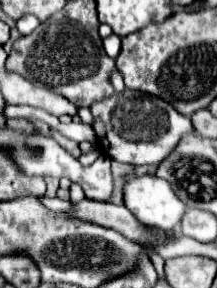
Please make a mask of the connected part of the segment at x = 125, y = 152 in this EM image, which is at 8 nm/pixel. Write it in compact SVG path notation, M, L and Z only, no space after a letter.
M124 90L124 94L112 94L110 98L92 104L90 110L94 116L92 128L102 152L118 162L132 166L162 164L170 156L170 152L174 152L174 146L178 146L182 136L194 132L192 120L188 116L182 116L166 100L144 92Z

